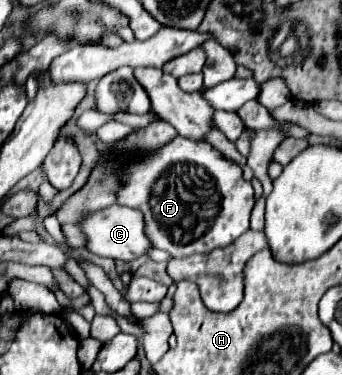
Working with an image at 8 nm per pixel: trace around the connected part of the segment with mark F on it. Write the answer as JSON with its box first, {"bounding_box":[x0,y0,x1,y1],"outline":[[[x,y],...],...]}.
{"bounding_box":[116,135,256,259],"outline":[[[178,135],[160,149],[126,153],[122,157],[120,173],[122,187],[116,191],[118,203],[142,211],[146,223],[144,233],[148,235],[152,247],[166,251],[172,259],[188,257],[194,253],[208,253],[216,247],[226,247],[250,229],[250,211],[256,203],[254,187],[244,181],[238,163],[224,157],[220,151],[204,141],[194,141]]]}

